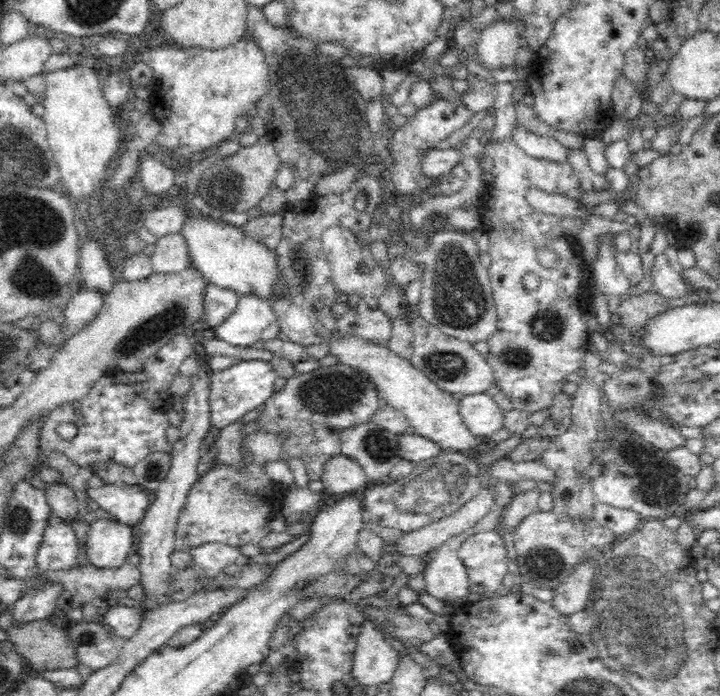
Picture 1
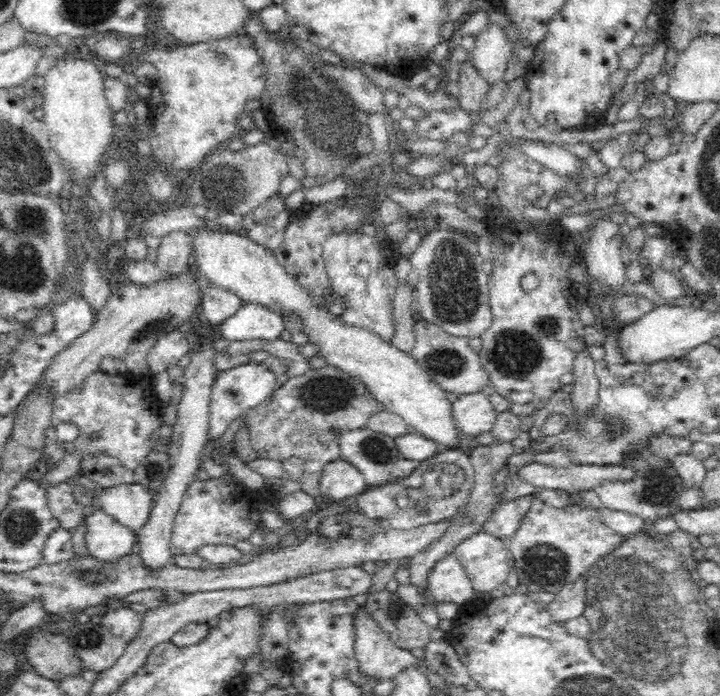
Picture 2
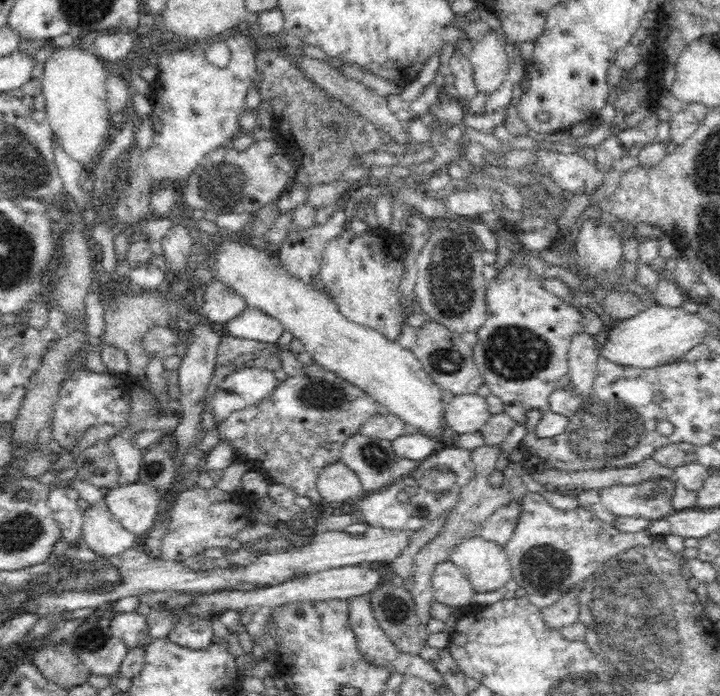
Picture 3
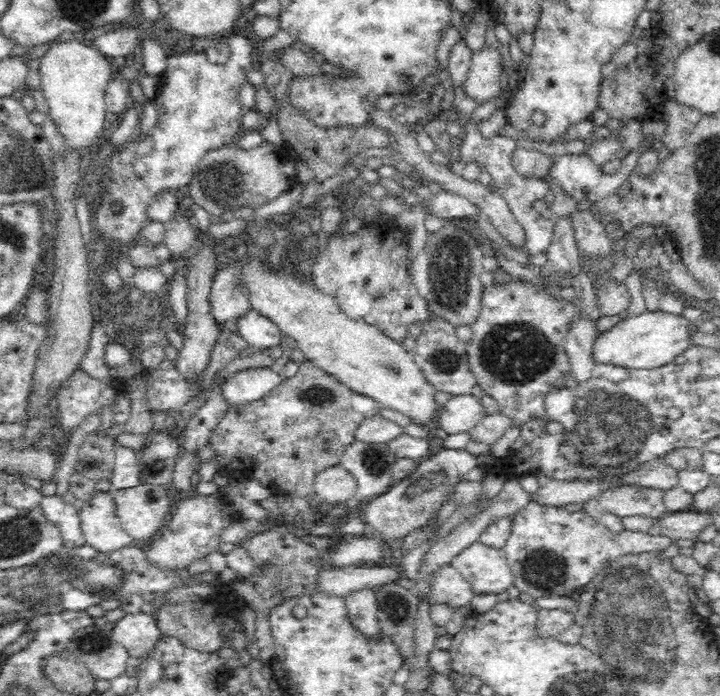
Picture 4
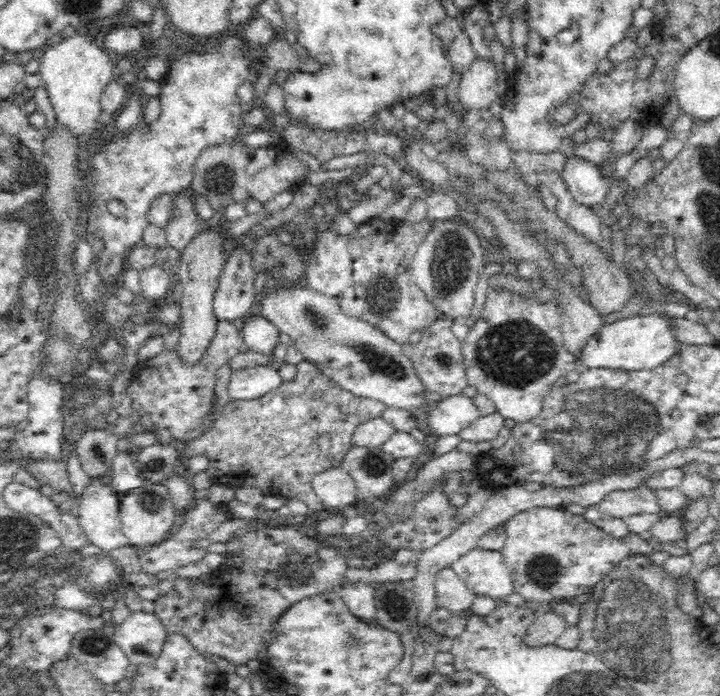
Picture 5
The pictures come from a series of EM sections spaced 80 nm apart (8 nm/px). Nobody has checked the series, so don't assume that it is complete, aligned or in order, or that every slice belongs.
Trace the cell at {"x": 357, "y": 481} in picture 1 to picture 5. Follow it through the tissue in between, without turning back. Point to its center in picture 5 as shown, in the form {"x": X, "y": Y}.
{"x": 336, "y": 490}

